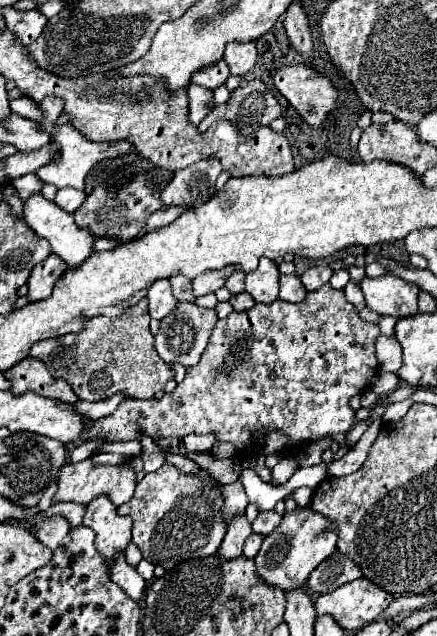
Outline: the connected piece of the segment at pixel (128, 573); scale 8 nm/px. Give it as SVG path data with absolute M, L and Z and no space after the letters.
M118 553L118 561L114 561L114 569L110 569L110 579L116 585L120 585L126 591L126 595L132 597L134 601L140 601L144 597L146 581L138 575L134 567L128 565L124 553Z

